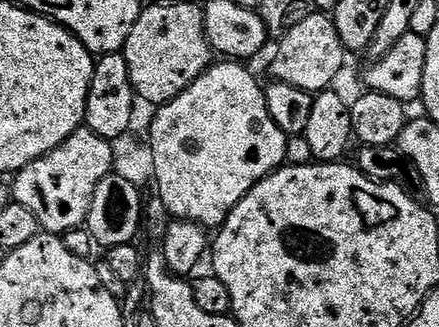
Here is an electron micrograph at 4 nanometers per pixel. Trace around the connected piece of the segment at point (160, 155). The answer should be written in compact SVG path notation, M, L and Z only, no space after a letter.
M240 62L213 63L190 86L186 86L186 90L155 109L156 117L150 121L154 185L160 191L160 200L169 217L195 220L205 230L218 230L234 206L238 206L238 202L250 194L253 186L285 163L288 137L278 122L270 118L264 88L248 68L251 67Z

